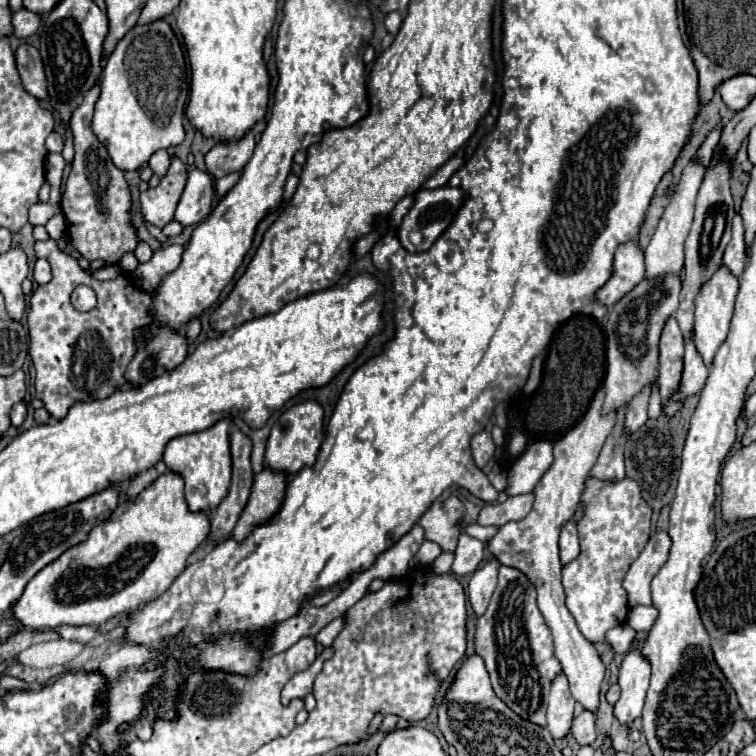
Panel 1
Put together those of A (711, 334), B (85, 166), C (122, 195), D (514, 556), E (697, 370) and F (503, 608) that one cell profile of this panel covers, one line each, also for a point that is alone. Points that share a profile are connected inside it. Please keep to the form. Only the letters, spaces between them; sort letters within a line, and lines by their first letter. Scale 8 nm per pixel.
A
B C
D
E
F

